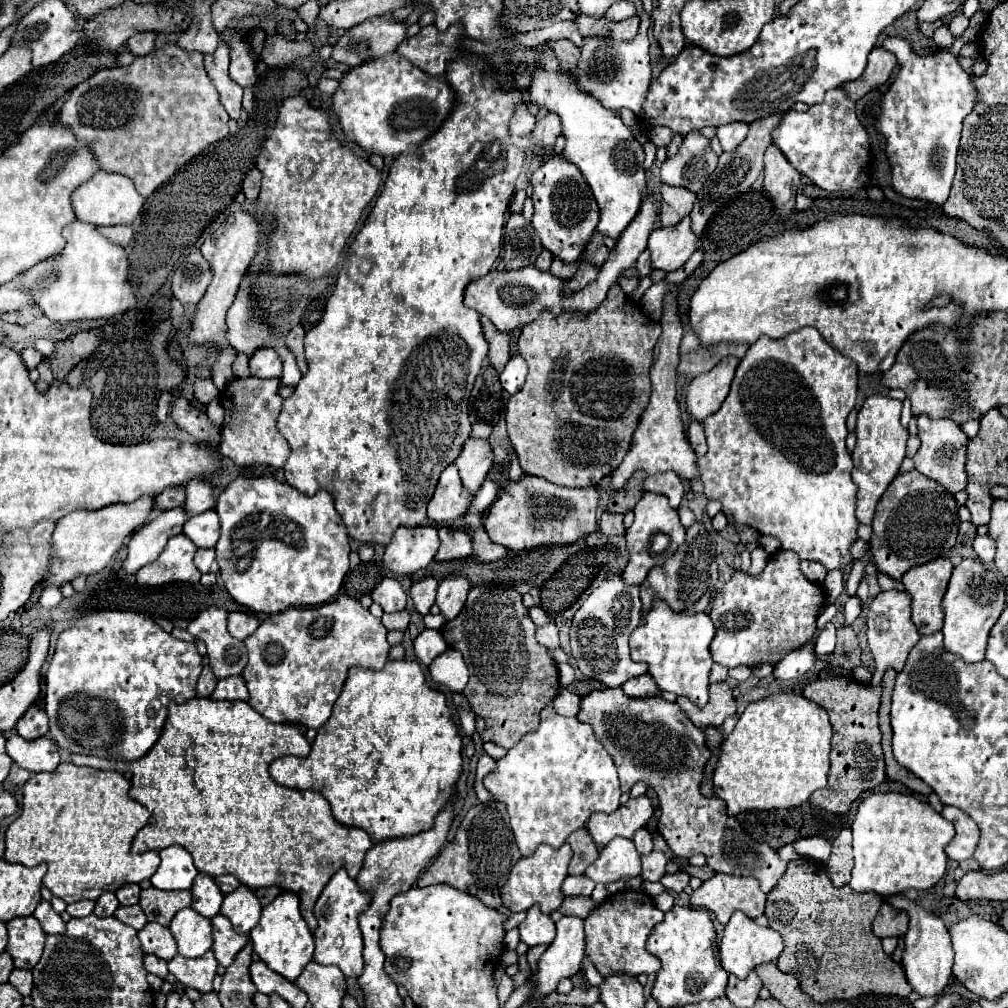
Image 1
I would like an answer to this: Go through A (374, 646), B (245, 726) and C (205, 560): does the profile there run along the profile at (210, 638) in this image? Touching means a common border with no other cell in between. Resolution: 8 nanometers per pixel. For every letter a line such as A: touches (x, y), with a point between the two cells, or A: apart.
A: touches (247, 656)
B: apart
C: apart

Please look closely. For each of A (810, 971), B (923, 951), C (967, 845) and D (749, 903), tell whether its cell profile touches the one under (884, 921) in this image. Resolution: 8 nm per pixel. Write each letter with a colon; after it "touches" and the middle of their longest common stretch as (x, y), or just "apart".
A: touches (873, 921)
B: touches (903, 911)
C: apart
D: apart

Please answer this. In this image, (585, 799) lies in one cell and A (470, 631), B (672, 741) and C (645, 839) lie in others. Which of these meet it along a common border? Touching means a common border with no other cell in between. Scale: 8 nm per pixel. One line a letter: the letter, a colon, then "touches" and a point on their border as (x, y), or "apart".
A: touches (525, 734)
B: touches (605, 749)
C: apart

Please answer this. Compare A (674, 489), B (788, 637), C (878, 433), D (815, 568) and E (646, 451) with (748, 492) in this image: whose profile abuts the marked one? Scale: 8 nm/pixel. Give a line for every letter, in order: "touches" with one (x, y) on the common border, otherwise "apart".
A: apart
B: touches (793, 551)
C: touches (856, 488)
D: touches (817, 561)
E: touches (699, 468)

